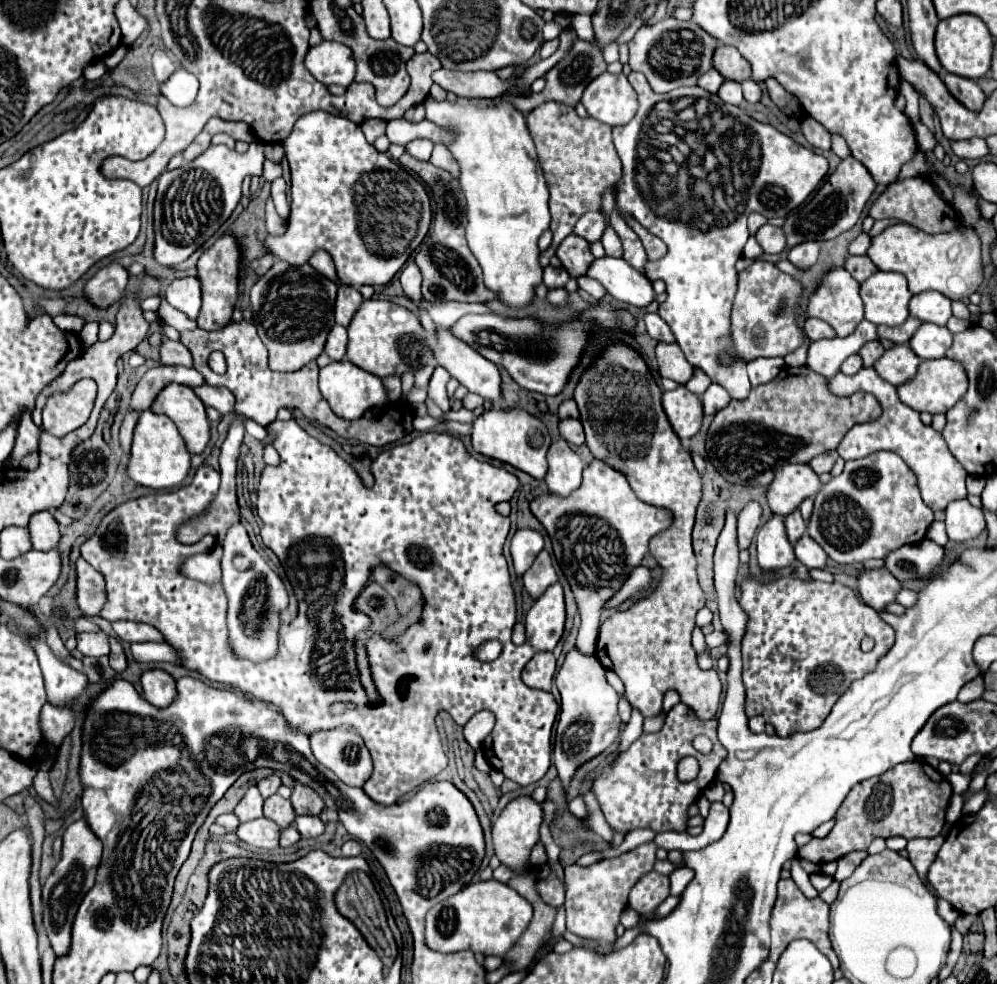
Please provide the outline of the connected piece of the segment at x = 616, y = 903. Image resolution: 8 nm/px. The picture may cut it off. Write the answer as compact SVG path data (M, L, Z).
M643 843L633 851L627 851L619 857L601 859L589 867L569 865L565 867L565 883L567 883L567 929L583 939L595 941L591 947L595 953L605 955L613 951L613 943L617 939L615 927L619 925L619 915L627 907L627 895L631 887L655 865L655 843Z

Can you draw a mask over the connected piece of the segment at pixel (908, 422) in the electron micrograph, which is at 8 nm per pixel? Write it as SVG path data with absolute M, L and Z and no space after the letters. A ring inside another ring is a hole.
M873 367L861 369L859 373L851 375L851 377L843 375L843 373L837 373L835 377L827 379L827 385L829 385L829 391L835 397L849 397L857 391L869 391L877 397L877 401L881 403L881 409L883 409L879 419L875 419L873 423L855 425L843 437L841 445L837 447L839 457L849 461L849 459L861 459L865 455L871 455L871 453L883 451L883 449L895 451L909 465L909 469L915 473L915 477L919 481L921 497L923 497L925 505L931 507L933 511L945 509L947 503L951 503L953 499L963 499L967 495L967 489L965 489L967 473L961 467L961 463L949 453L949 447L945 445L941 435L933 427L925 427L919 419L919 413L899 401L895 385L883 381L875 373Z

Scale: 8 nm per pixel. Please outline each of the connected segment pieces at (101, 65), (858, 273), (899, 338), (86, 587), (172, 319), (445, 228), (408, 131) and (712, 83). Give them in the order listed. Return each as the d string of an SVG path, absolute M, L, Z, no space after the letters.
M91 61L91 63L85 65L85 69L83 69L83 77L89 79L89 81L95 81L95 79L99 79L103 73L107 73L107 71L109 71L109 67L105 65L105 61Z
M867 255L847 257L847 259L845 259L845 269L847 269L859 283L863 283L867 277L871 277L873 273L877 273L877 267L873 265L873 261L871 261Z
M909 317L903 325L897 325L897 327L881 325L881 327L877 327L877 333L879 333L881 339L887 339L891 343L903 343L905 345L913 337L913 333L919 329L919 325L921 325L919 319Z
M81 557L75 561L75 569L77 569L77 605L79 605L79 609L87 617L99 615L101 607L107 601L105 581L103 581L101 573L97 573Z
M164 297L161 300L161 309L158 310L158 314L161 315L161 319L163 319L167 325L175 327L179 333L181 333L181 331L191 331L191 329L197 327L195 321L191 321L189 317L185 317L185 313L173 309L173 307L165 301Z
M403 153L399 163L405 169L415 171L427 183L427 187L431 191L431 199L433 199L433 211L435 211L433 225L415 255L415 263L423 273L423 287L421 287L423 299L429 303L437 303L437 301L461 301L461 303L481 301L481 303L485 303L485 301L495 299L497 293L493 293L491 289L485 287L481 267L479 267L477 259L473 257L473 253L469 251L467 241L465 241L467 217L465 217L463 207L459 205L459 201L465 201L461 195L459 181L453 179L447 171L437 169L429 161L417 161L409 153Z
M393 119L387 123L385 135L395 145L407 145L409 141L421 139L421 137L427 137L435 143L449 143L449 137L451 137L451 133L443 131L441 127L437 127L435 123L431 123L427 119L423 119L419 123L411 123L407 119Z
M709 69L707 73L701 75L701 81L697 81L697 87L705 89L705 91L709 91L709 93L717 93L717 89L721 87L723 81L725 81L725 79L723 79L715 69Z

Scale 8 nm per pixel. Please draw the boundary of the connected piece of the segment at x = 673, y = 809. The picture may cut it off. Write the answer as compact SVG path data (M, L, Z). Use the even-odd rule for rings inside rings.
M677 703L659 733L641 735L625 753L607 765L601 775L591 783L591 789L601 805L601 811L611 825L611 829L619 833L627 833L639 827L649 827L657 833L661 831L685 831L687 809L695 799L705 791L705 787L715 779L717 767L727 757L725 747L717 739L717 719L701 721L693 715L689 707ZM697 735L707 735L713 741L711 753L699 753L691 743ZM683 757L699 757L699 775L689 783L681 783L677 779L677 763Z

